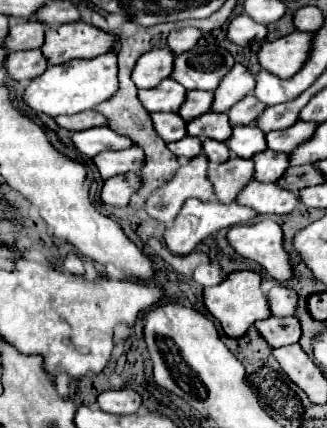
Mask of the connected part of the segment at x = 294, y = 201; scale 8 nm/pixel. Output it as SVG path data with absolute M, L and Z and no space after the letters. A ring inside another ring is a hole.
M249 182L245 190L237 198L239 204L259 210L259 214L289 214L301 204L299 194L289 192L277 184Z

